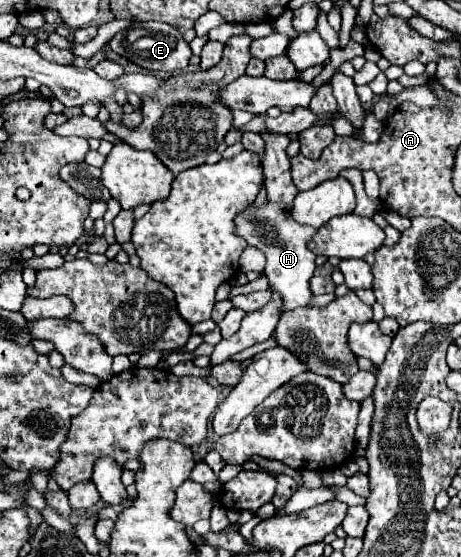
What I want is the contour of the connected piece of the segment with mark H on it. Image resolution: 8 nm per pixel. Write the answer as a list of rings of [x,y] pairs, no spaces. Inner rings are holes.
[[[252,201],[250,205],[246,205],[246,209],[242,213],[238,213],[236,233],[250,247],[256,247],[266,255],[266,271],[264,273],[270,279],[270,289],[276,289],[282,293],[284,311],[290,311],[290,309],[296,309],[298,305],[310,303],[310,299],[312,299],[310,277],[316,269],[316,265],[314,265],[316,255],[306,247],[306,243],[312,239],[316,229],[310,229],[308,225],[300,225],[298,221],[294,221],[288,207],[282,203],[266,201],[262,205],[256,205]]]

